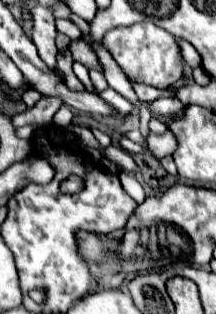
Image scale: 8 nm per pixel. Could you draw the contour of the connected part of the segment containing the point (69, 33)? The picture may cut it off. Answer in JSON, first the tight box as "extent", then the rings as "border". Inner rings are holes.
{"extent":[55,20,81,40],"border":[[[55,20],[55,28],[57,28],[57,32],[65,34],[69,40],[81,38],[81,30],[73,22],[69,22],[69,20]]]}

